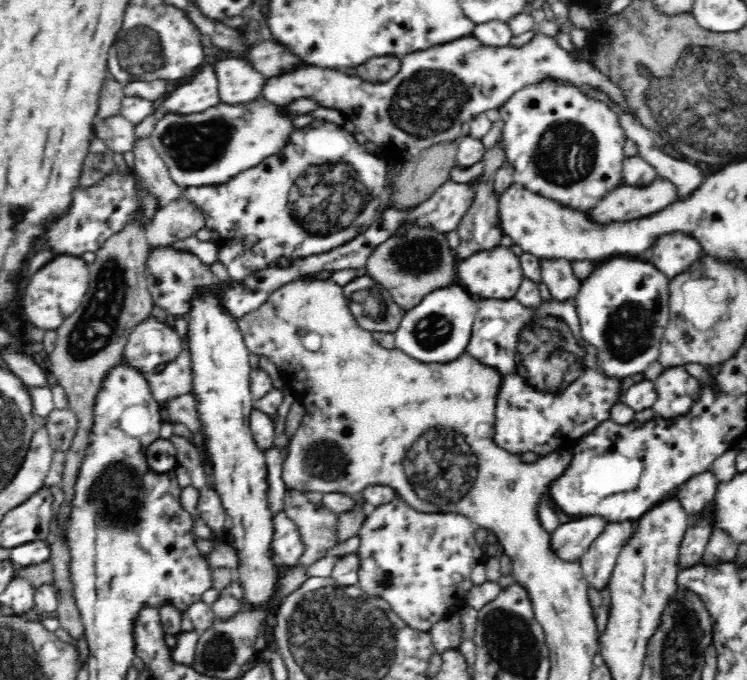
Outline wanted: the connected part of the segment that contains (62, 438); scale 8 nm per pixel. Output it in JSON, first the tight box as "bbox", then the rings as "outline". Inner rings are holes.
{"bbox":[46,408,76,452],"outline":[[[68,408],[54,409],[46,418],[52,448],[66,452],[76,434],[76,415]]]}

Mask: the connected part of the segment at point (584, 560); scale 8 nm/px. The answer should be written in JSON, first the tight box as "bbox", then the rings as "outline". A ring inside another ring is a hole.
{"bbox":[578,520,636,590],"outline":[[[636,520],[608,523],[604,532],[592,542],[578,560],[588,586],[600,590],[608,586],[622,547],[635,533]]]}

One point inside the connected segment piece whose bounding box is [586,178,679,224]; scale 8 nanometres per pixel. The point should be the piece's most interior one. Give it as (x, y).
(625, 203)

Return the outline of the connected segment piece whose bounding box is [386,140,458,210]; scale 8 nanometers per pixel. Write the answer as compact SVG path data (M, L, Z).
M458 140L438 143L430 146L422 152L420 158L403 161L402 172L396 176L394 186L392 186L392 196L390 204L386 208L390 210L412 210L422 202L432 197L432 194L443 186L450 177L450 170L456 167L456 156L458 153Z

